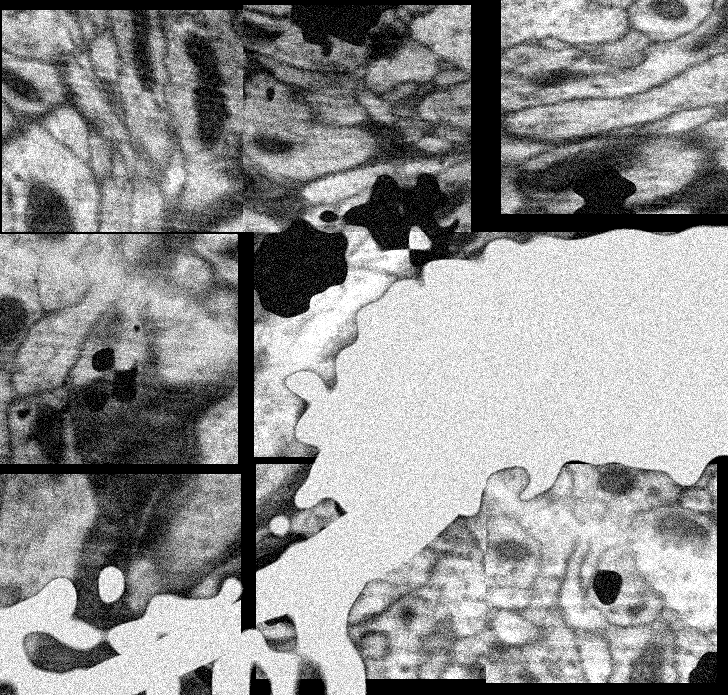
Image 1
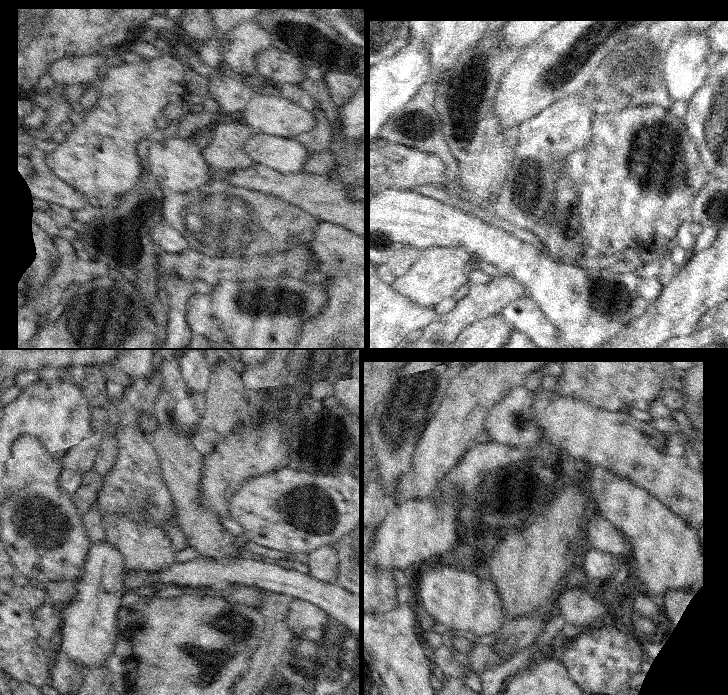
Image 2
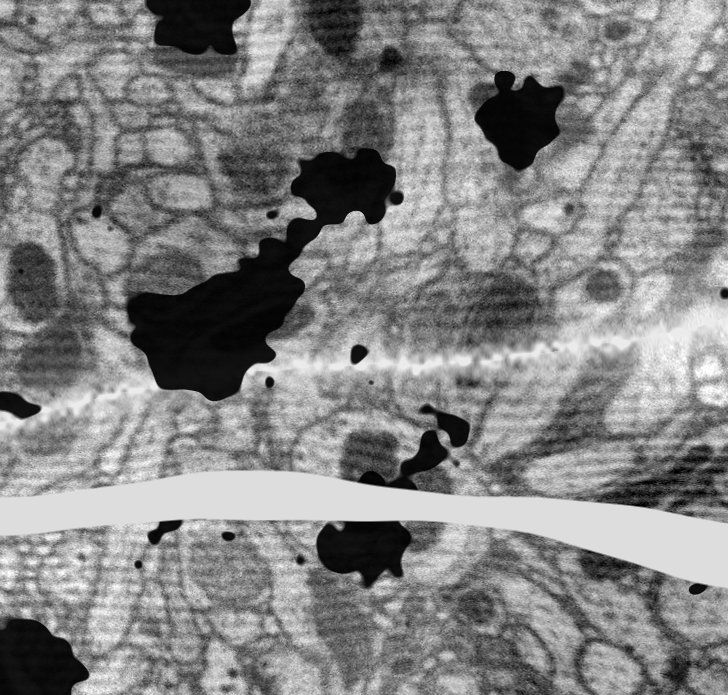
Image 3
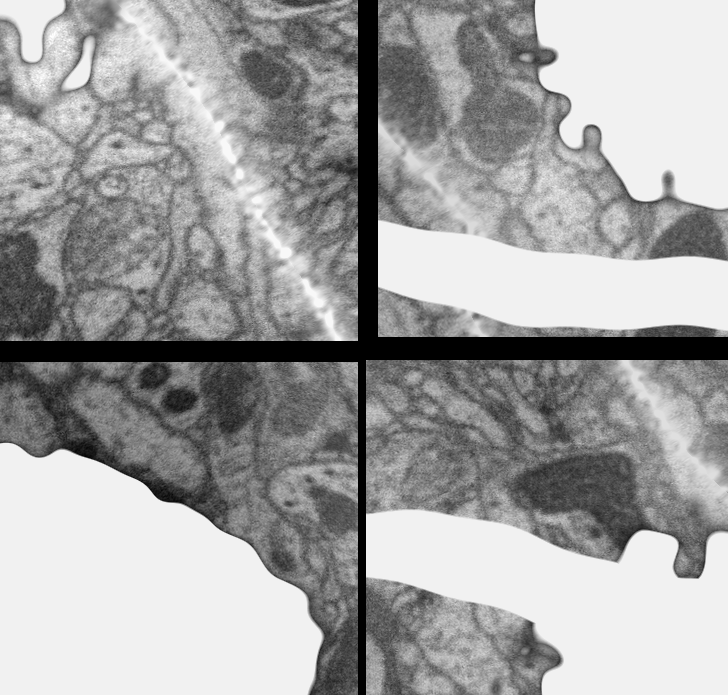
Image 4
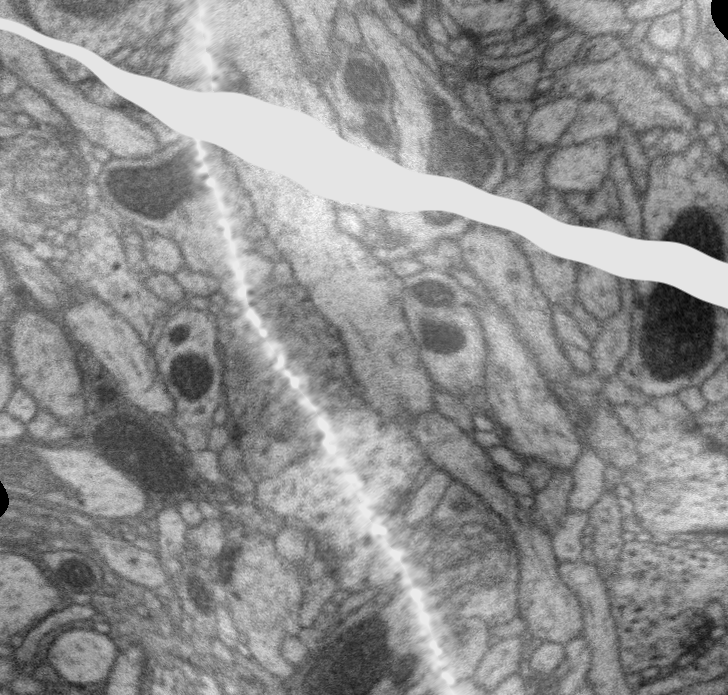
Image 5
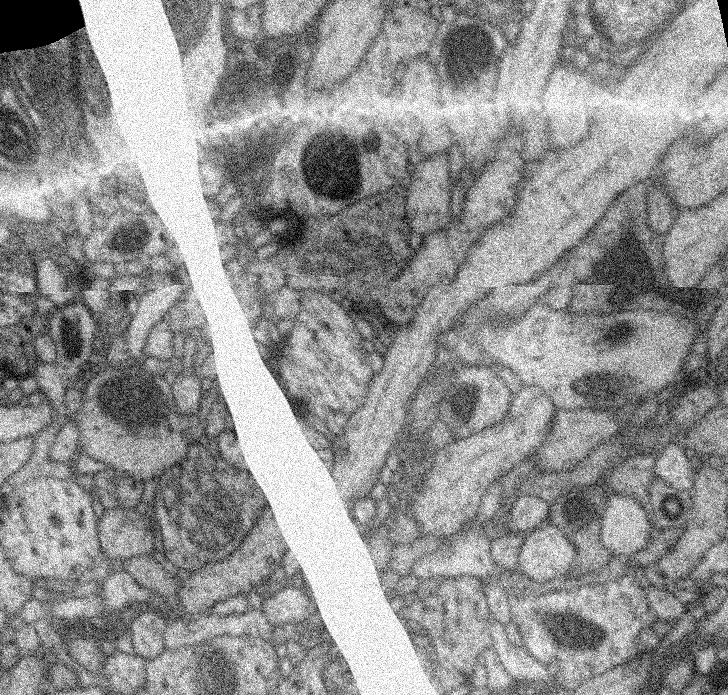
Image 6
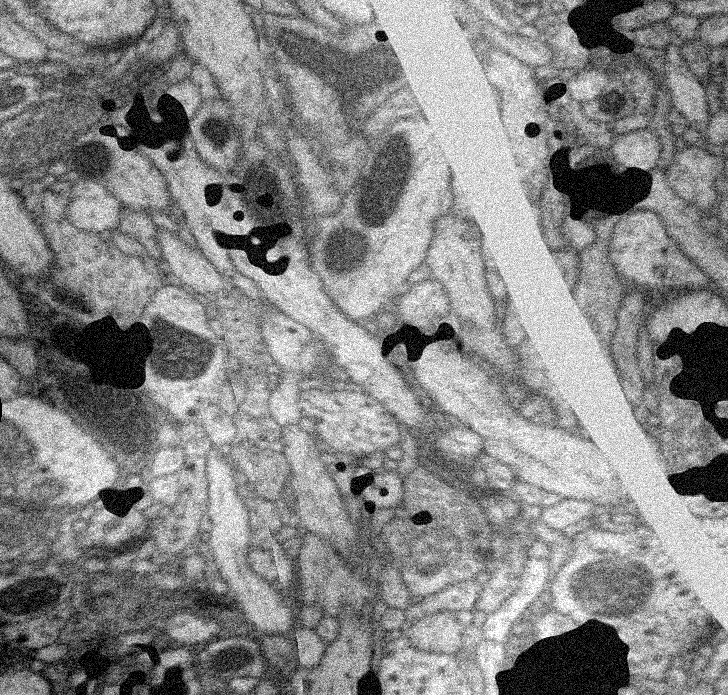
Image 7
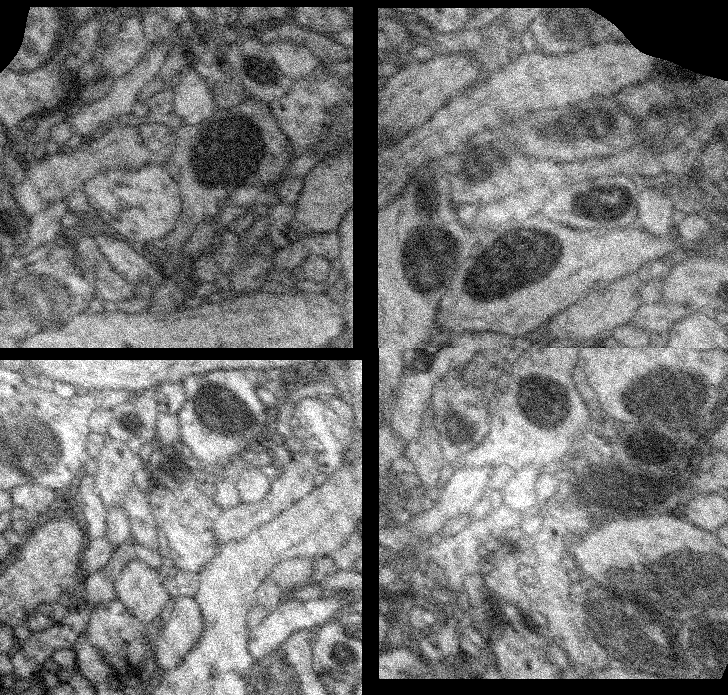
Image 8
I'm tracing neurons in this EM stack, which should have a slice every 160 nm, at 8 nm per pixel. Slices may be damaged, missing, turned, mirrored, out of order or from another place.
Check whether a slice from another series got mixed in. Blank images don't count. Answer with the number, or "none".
1

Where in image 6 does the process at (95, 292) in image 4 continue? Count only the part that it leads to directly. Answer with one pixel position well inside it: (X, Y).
(122, 533)

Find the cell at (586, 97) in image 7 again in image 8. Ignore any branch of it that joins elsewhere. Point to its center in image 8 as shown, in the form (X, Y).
(296, 62)

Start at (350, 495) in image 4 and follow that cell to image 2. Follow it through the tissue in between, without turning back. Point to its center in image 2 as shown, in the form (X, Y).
(289, 512)

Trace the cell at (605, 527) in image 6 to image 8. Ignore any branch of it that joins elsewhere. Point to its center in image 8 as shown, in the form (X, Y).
(192, 103)

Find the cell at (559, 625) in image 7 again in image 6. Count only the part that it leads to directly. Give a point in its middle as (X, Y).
(146, 631)

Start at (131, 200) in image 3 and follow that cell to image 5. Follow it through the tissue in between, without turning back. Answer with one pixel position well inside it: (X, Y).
(603, 202)

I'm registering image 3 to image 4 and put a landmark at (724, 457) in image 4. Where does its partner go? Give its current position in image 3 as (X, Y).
(379, 106)

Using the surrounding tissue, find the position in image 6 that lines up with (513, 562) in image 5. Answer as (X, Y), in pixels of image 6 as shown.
(221, 564)

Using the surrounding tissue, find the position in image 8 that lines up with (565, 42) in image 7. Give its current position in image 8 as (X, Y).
(326, 38)

